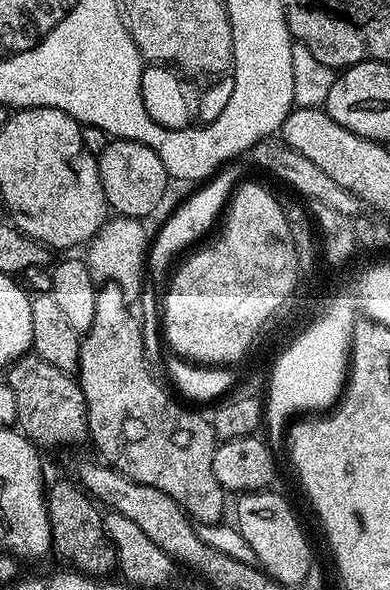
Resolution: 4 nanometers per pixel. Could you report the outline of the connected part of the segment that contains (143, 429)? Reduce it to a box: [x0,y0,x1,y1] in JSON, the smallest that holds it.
[78,283,226,524]

